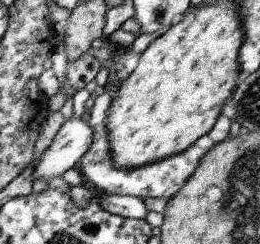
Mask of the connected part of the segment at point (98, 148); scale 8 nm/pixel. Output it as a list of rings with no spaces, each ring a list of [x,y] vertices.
[[[115,68],[110,70],[108,75],[107,88],[101,90],[101,94],[95,100],[95,105],[91,111],[89,127],[93,132],[93,139],[89,151],[79,160],[81,173],[86,184],[90,184],[96,192],[103,194],[130,195],[142,200],[149,197],[158,199],[169,199],[185,185],[185,182],[194,174],[195,168],[201,163],[202,157],[209,151],[206,147],[192,145],[187,151],[176,156],[171,156],[166,160],[155,162],[135,168],[134,170],[120,170],[111,163],[110,145],[107,139],[107,112],[111,105],[114,93],[123,83],[120,73]]]

